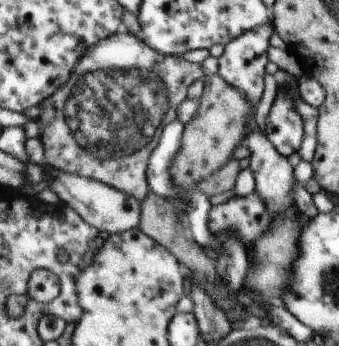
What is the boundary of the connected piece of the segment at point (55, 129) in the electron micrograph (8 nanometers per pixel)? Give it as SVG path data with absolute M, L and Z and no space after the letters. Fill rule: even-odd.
M125 29L118 34L114 34L114 37L100 41L98 45L94 46L94 50L90 50L90 58L84 58L82 66L78 66L78 74L72 74L72 78L70 78L70 86L66 86L66 90L60 88L54 96L50 96L48 100L42 102L44 114L42 114L38 124L41 128L40 136L43 138L45 144L46 160L48 160L48 164L52 167L60 168L60 170L70 172L70 174L78 174L80 176L105 182L114 188L118 188L118 190L121 190L122 192L126 192L126 194L129 194L130 196L135 196L140 202L144 202L149 191L149 182L146 178L148 158L150 158L152 150L156 148L155 143L162 134L164 126L170 124L170 122L178 120L178 106L187 99L186 93L188 86L199 78L204 78L201 63L188 62L188 60L182 58L182 55L163 55L162 53L148 47L146 41L138 38L136 34Z

